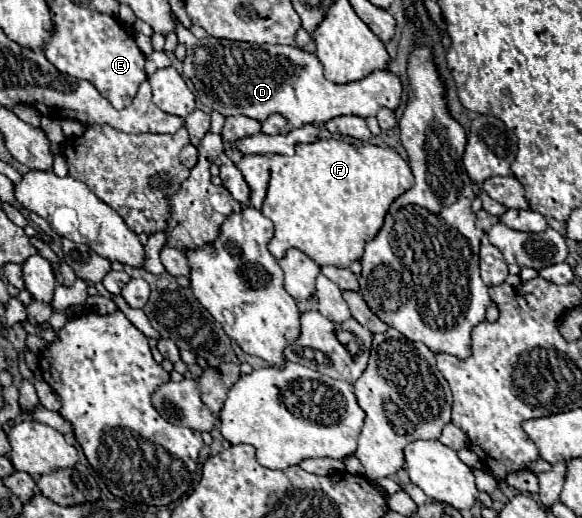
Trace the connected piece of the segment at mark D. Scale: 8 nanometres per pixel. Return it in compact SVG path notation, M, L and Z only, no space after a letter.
M174 19L174 21L176 21L176 35L178 35L180 43L184 43L188 49L188 55L184 59L184 77L192 81L198 101L208 109L220 111L224 117L248 115L252 119L264 121L272 113L282 113L292 127L302 127L302 125L322 125L328 119L340 117L340 115L360 115L366 119L366 117L374 117L376 111L382 107L388 107L394 111L402 103L404 85L402 85L400 77L396 77L388 69L378 69L360 81L338 85L338 83L328 81L322 75L322 63L318 61L318 57L312 53L306 53L300 47L240 43L240 41L214 39L214 37L198 39L178 19Z

